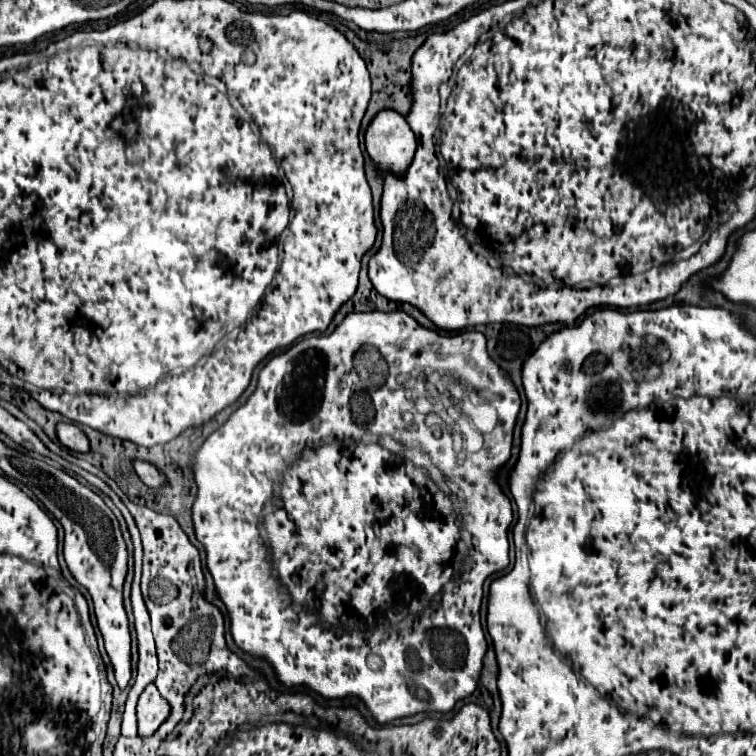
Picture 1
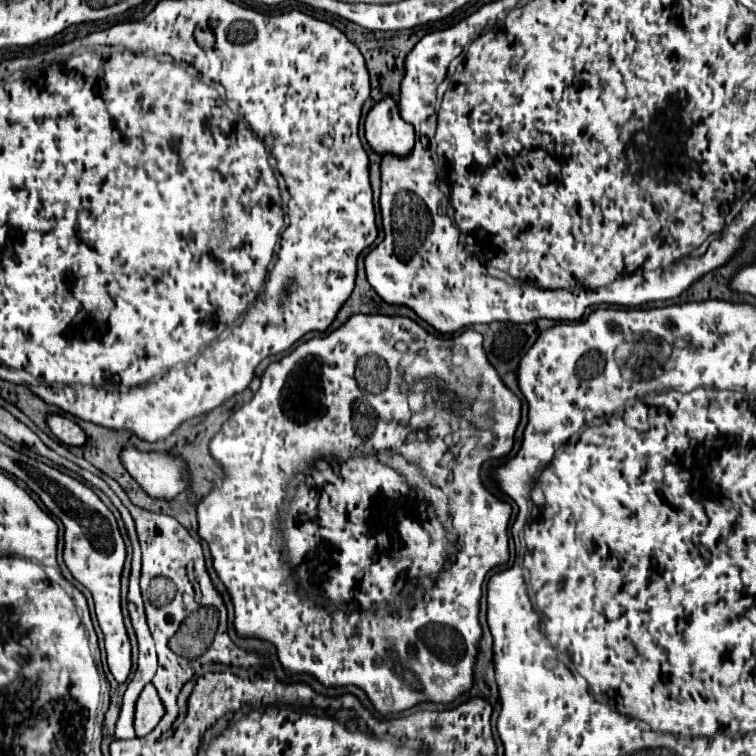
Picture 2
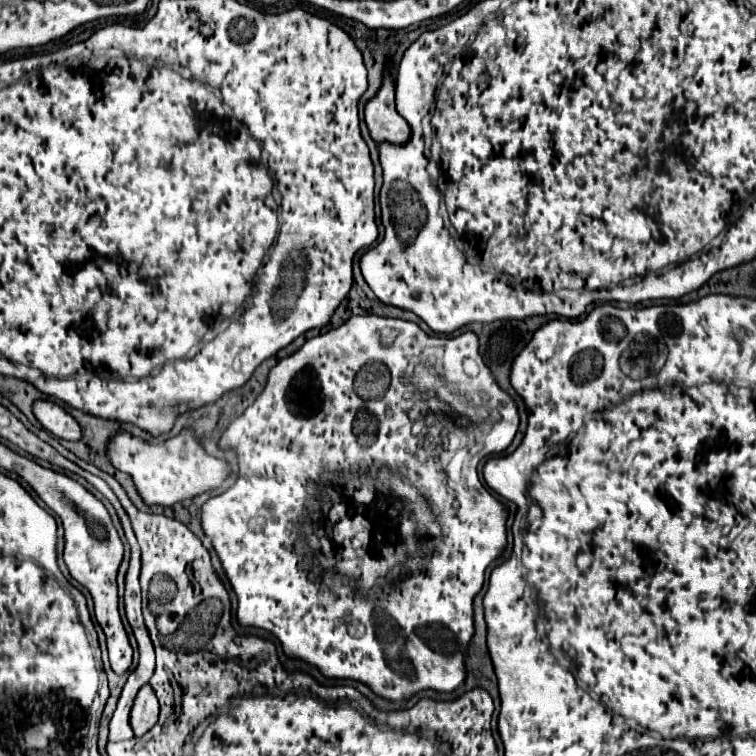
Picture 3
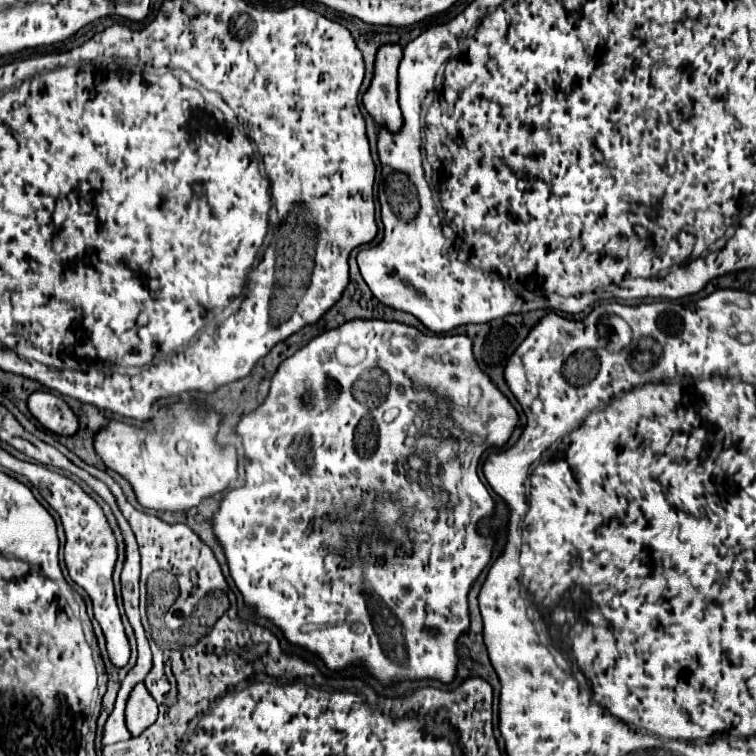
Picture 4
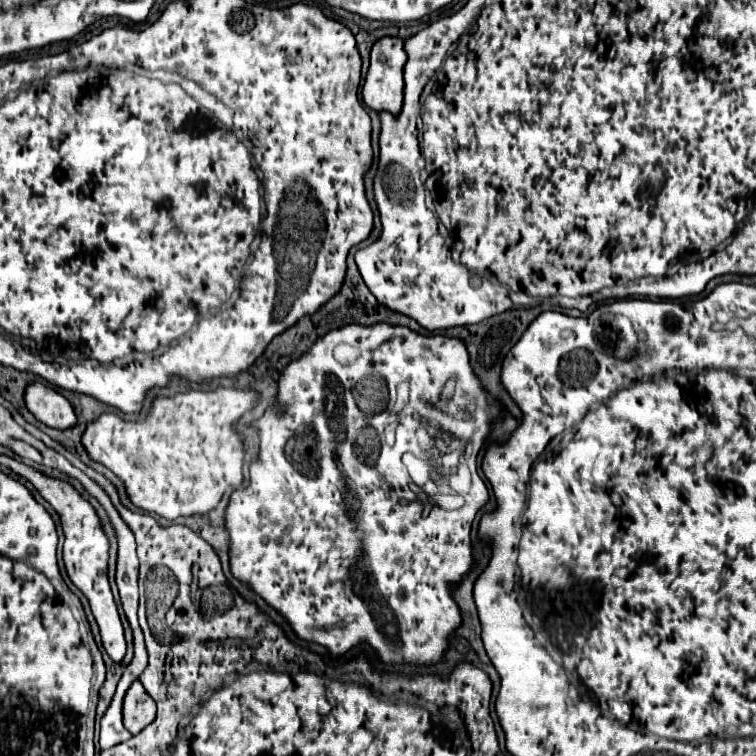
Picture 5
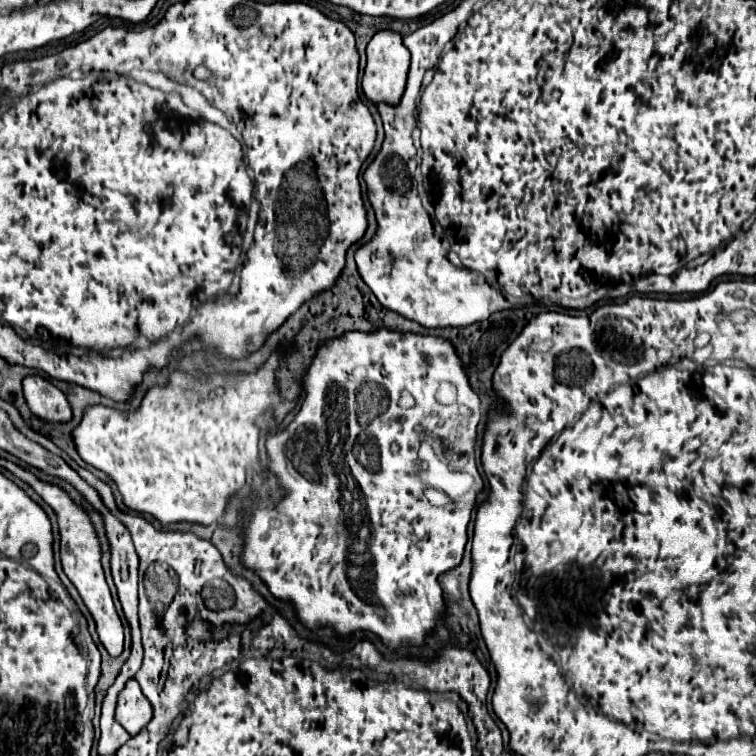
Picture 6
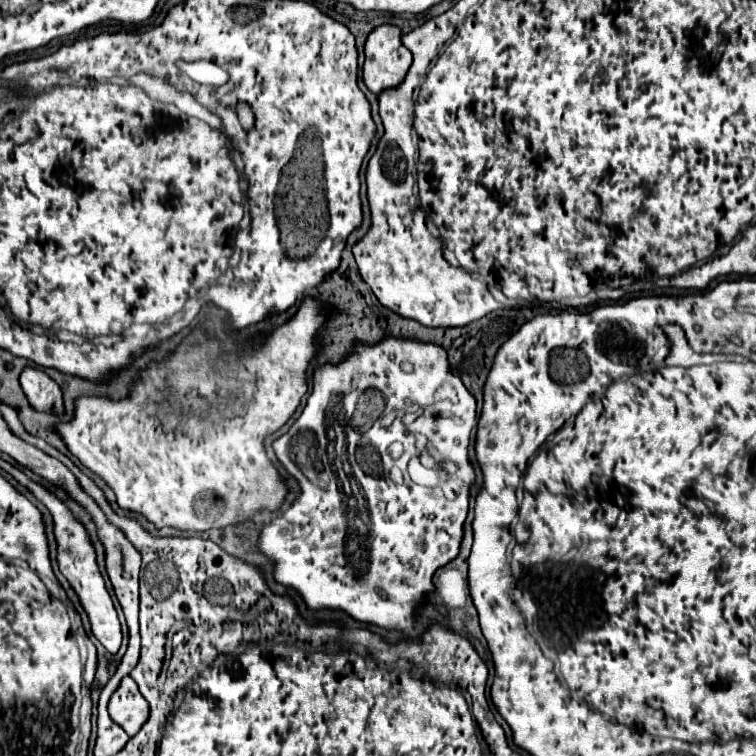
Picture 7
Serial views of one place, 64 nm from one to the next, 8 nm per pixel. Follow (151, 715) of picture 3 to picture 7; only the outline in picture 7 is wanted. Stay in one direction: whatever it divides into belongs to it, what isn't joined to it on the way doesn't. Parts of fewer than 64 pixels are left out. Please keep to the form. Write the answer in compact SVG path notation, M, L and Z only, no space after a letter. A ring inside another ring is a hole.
M124 676L120 686L110 698L108 712L110 712L110 718L118 726L122 726L128 736L134 736L148 720L150 708L144 696L140 694L140 690L136 688L136 682L130 676Z

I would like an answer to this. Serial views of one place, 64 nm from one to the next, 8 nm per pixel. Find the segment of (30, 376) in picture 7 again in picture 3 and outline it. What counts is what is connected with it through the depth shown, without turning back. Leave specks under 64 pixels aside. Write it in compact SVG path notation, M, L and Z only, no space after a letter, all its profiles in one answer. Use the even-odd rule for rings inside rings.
M36 400L32 412L38 418L38 422L54 436L64 440L80 440L78 422L60 404L50 400Z

